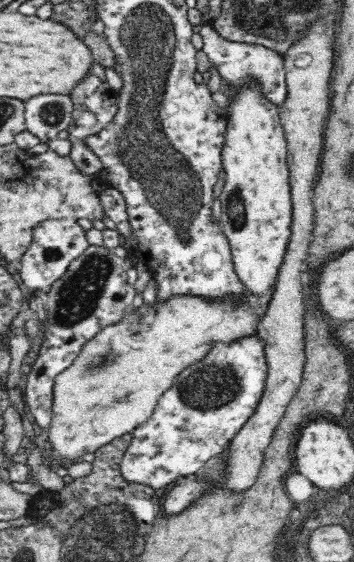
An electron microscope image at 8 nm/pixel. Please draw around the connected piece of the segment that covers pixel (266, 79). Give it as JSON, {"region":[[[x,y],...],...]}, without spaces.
{"region":[[[204,23],[200,35],[203,38],[202,50],[207,54],[215,71],[221,75],[227,87],[239,90],[253,88],[261,97],[280,108],[287,99],[288,85],[286,82],[286,69],[283,57],[277,52],[263,47],[263,45],[249,43],[235,43],[221,37],[213,26]]]}

